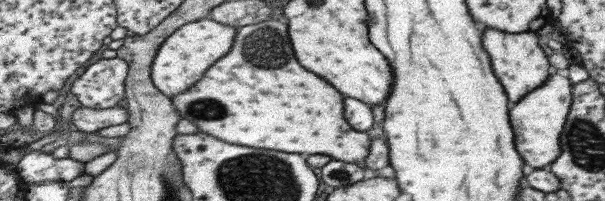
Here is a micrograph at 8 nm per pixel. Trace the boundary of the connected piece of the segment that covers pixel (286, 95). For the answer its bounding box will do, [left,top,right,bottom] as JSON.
[173,21,372,168]

